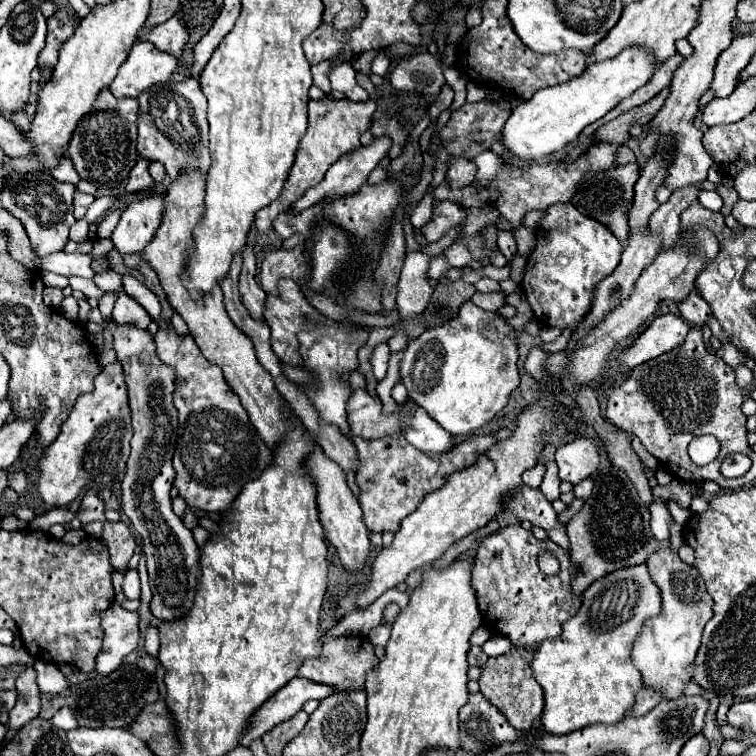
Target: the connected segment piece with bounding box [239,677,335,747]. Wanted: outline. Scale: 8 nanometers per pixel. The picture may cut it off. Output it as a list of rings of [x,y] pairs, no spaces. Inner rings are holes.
[[[301,677],[291,679],[285,687],[281,687],[273,697],[269,697],[263,703],[261,711],[257,711],[253,719],[249,719],[249,725],[247,725],[239,745],[249,747],[251,741],[259,739],[267,731],[271,731],[275,725],[287,721],[297,711],[301,711],[305,701],[309,701],[309,699],[321,701],[321,699],[329,697],[333,691],[335,691],[333,687],[319,685],[309,679],[301,679]]]

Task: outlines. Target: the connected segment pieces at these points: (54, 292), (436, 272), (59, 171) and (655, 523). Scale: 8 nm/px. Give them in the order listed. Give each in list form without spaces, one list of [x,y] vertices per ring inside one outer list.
[[[45,287],[45,303],[51,305],[51,307],[59,307],[61,301],[63,301],[63,291],[59,287]]]
[[[437,255],[429,263],[429,277],[431,279],[441,279],[441,277],[447,275],[449,269],[451,269],[451,265],[445,261],[445,255]]]
[[[67,157],[61,159],[61,163],[57,165],[57,169],[51,171],[51,175],[53,175],[57,181],[65,181],[65,183],[73,183],[73,185],[79,183],[79,175],[77,175],[71,159],[67,159]]]
[[[653,501],[649,505],[649,511],[651,511],[651,531],[653,531],[653,537],[659,539],[659,541],[667,541],[669,539],[669,527],[673,525],[673,517],[671,517],[669,509],[663,503]]]

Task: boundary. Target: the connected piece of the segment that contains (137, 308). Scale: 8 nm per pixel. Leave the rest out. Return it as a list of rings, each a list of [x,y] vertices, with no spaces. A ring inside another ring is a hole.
[[[121,295],[115,303],[115,309],[113,309],[113,321],[119,323],[119,325],[131,323],[131,325],[137,325],[137,327],[145,329],[151,323],[151,317],[133,297]]]

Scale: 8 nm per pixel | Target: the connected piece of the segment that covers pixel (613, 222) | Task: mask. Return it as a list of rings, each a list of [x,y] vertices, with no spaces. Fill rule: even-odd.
[[[627,163],[623,167],[613,167],[601,173],[595,173],[587,183],[583,183],[577,193],[573,195],[571,203],[587,217],[593,217],[601,221],[605,227],[613,231],[613,235],[621,241],[625,247],[625,241],[629,237],[629,225],[627,225],[627,213],[633,207],[633,187],[639,179],[639,165],[637,163]]]

